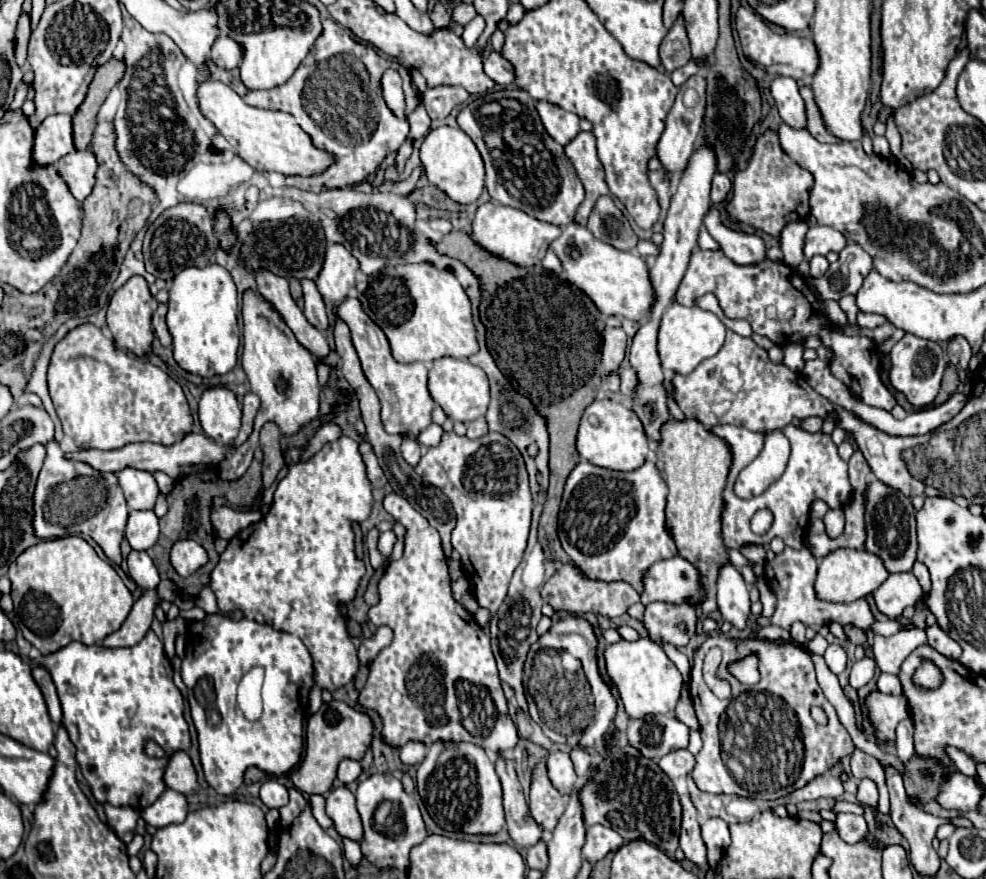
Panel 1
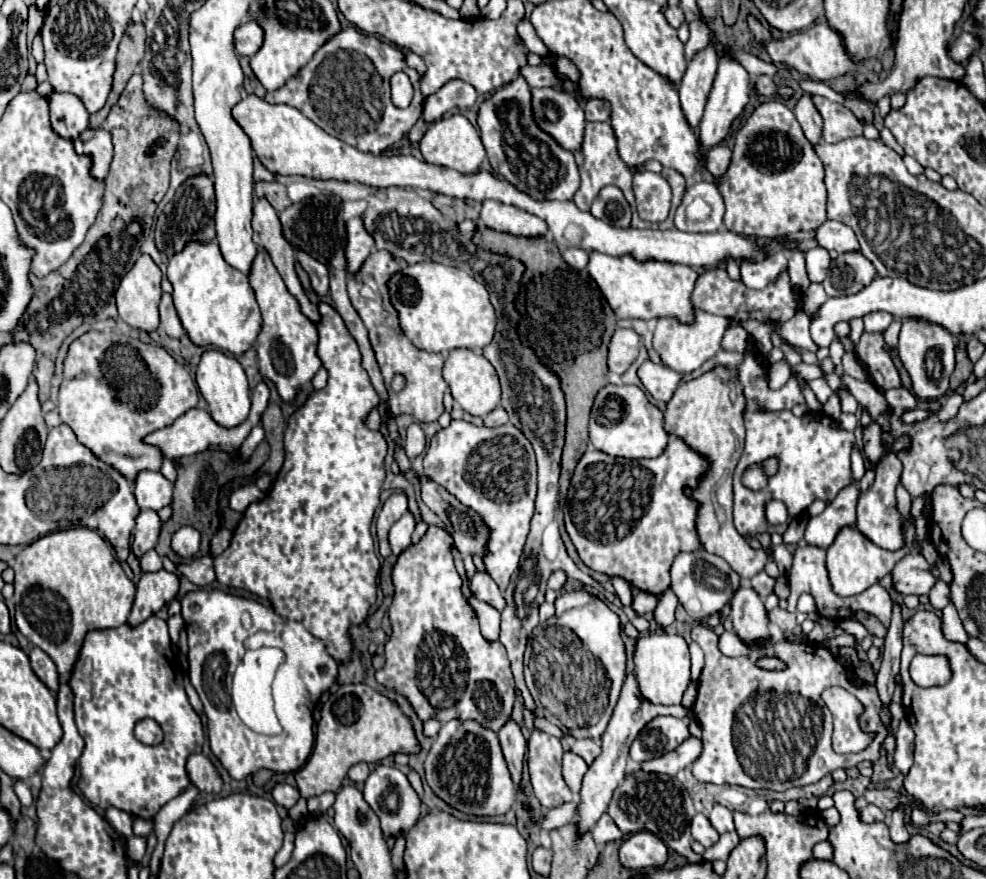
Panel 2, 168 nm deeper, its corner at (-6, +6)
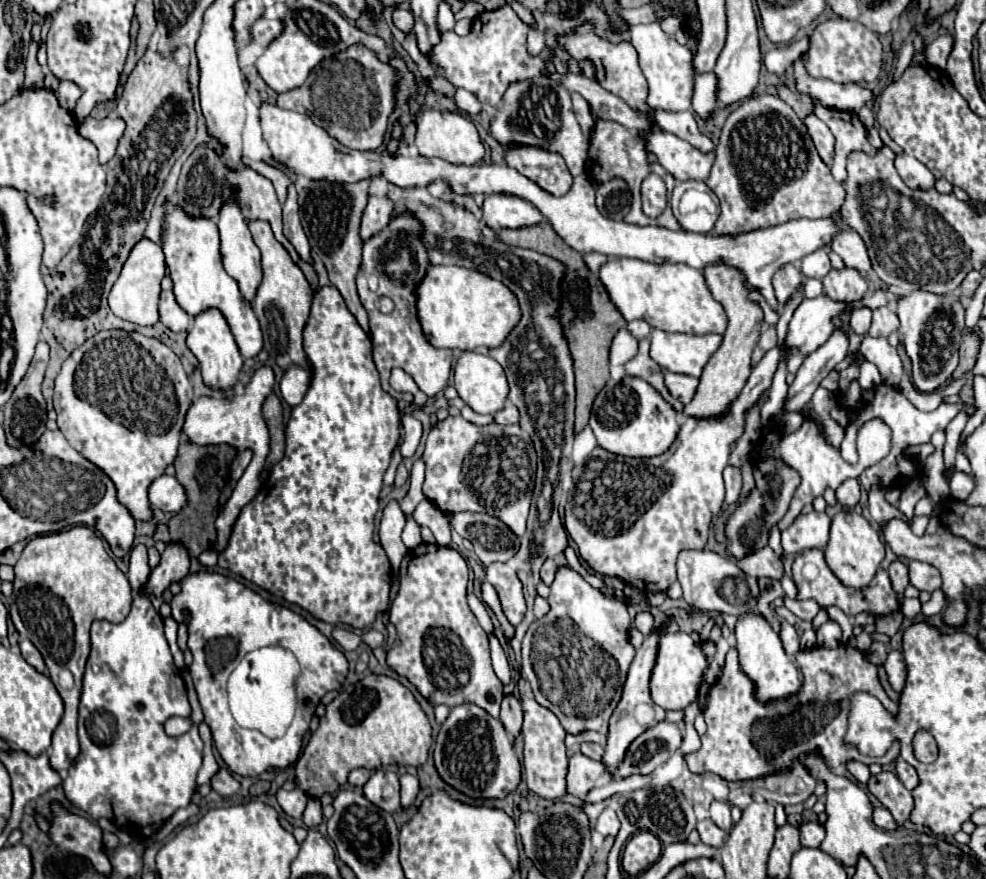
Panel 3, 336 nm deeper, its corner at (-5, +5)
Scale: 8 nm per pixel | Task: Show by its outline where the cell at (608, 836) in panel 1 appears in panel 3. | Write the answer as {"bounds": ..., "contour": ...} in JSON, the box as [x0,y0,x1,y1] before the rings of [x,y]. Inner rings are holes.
{"bounds":[595,809,619,835],"contour":[[[605,809],[601,815],[599,815],[599,819],[597,819],[597,823],[595,823],[595,829],[601,833],[601,835],[617,835],[617,831],[619,831],[619,819],[617,819],[617,815],[615,815],[615,811],[613,809]]]}

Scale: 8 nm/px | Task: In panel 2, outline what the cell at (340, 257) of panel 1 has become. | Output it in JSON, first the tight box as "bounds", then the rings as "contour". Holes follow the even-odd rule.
{"bounds":[346,216,376,274],"contour":[[[356,216],[346,222],[348,232],[348,246],[346,246],[346,260],[348,260],[348,272],[356,274],[364,260],[376,250],[374,238],[364,230],[364,222],[360,222],[362,216]]]}

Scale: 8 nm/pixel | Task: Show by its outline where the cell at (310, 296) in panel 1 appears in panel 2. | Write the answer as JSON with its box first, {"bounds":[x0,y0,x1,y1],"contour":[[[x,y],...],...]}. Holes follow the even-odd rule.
{"bounds":[296,250,328,296],"contour":[[[296,250],[296,258],[302,264],[302,268],[308,272],[314,292],[318,296],[326,296],[328,294],[328,268],[320,264],[318,260],[314,260],[310,254],[304,254],[302,250]]]}

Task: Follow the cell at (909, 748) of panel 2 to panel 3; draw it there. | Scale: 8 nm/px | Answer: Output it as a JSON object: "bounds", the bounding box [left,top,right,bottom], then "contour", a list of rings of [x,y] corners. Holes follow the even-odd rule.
{"bounds":[895,759,919,791],"contour":[[[897,759],[895,763],[897,763],[897,777],[899,777],[899,779],[901,779],[901,783],[911,791],[911,789],[915,787],[915,783],[919,781],[919,779],[917,779],[915,769],[913,769],[909,763],[905,763],[903,759]]]}

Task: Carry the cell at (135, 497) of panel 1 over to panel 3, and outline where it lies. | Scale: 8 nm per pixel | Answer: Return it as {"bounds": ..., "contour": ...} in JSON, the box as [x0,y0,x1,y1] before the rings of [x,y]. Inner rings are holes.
{"bounds":[149,475,187,513],"contour":[[[161,475],[149,485],[149,503],[155,509],[177,513],[187,503],[187,497],[183,495],[183,487],[175,477]]]}

